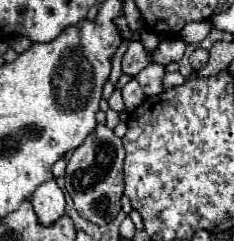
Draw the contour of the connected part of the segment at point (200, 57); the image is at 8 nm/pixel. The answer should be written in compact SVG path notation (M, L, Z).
M195 49L193 53L191 53L191 57L189 57L189 61L191 61L191 67L197 71L197 69L201 69L201 67L205 67L205 63L207 63L207 59L209 59L209 51L207 49Z

